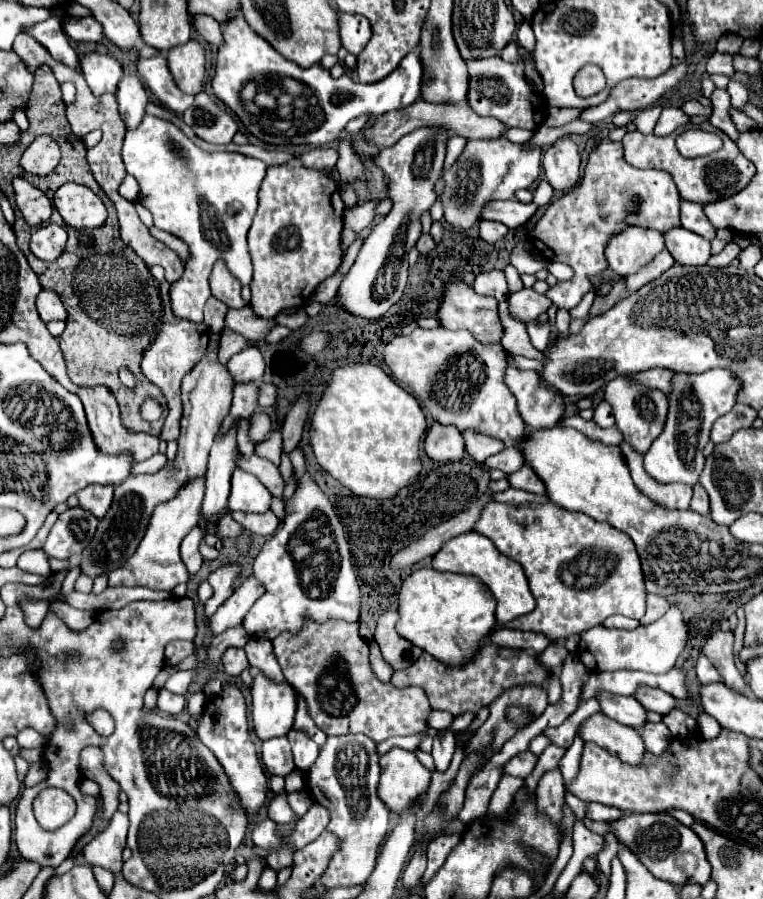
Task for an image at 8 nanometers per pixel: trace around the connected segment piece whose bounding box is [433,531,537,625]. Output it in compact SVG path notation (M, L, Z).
M475 531L457 535L449 543L445 543L437 551L437 555L433 555L433 569L441 571L441 573L463 573L463 575L479 577L493 591L493 595L497 599L497 623L499 625L507 625L509 621L513 621L525 613L531 613L537 605L529 591L523 567L517 561L501 555L487 537L483 537Z

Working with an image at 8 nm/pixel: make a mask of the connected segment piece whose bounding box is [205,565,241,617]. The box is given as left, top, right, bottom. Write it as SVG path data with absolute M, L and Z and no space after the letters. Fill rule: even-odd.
M225 565L225 567L215 569L215 571L209 575L209 583L211 583L215 595L205 603L205 617L211 617L211 615L217 611L217 607L219 607L225 599L229 599L229 595L231 595L233 589L235 589L235 587L233 587L233 581L235 581L235 577L239 575L239 571L241 571L239 565Z

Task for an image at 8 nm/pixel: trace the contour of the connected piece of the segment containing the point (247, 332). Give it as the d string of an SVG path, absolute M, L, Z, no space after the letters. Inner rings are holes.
M251 307L243 309L229 309L225 317L225 325L237 333L241 333L249 343L265 341L267 333L277 325L275 319L261 319L253 315Z

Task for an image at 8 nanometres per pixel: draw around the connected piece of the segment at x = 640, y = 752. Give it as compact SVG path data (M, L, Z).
M601 713L583 721L577 729L577 735L583 741L593 741L599 747L609 749L613 755L629 765L641 765L647 753L647 747L635 729L625 727Z

